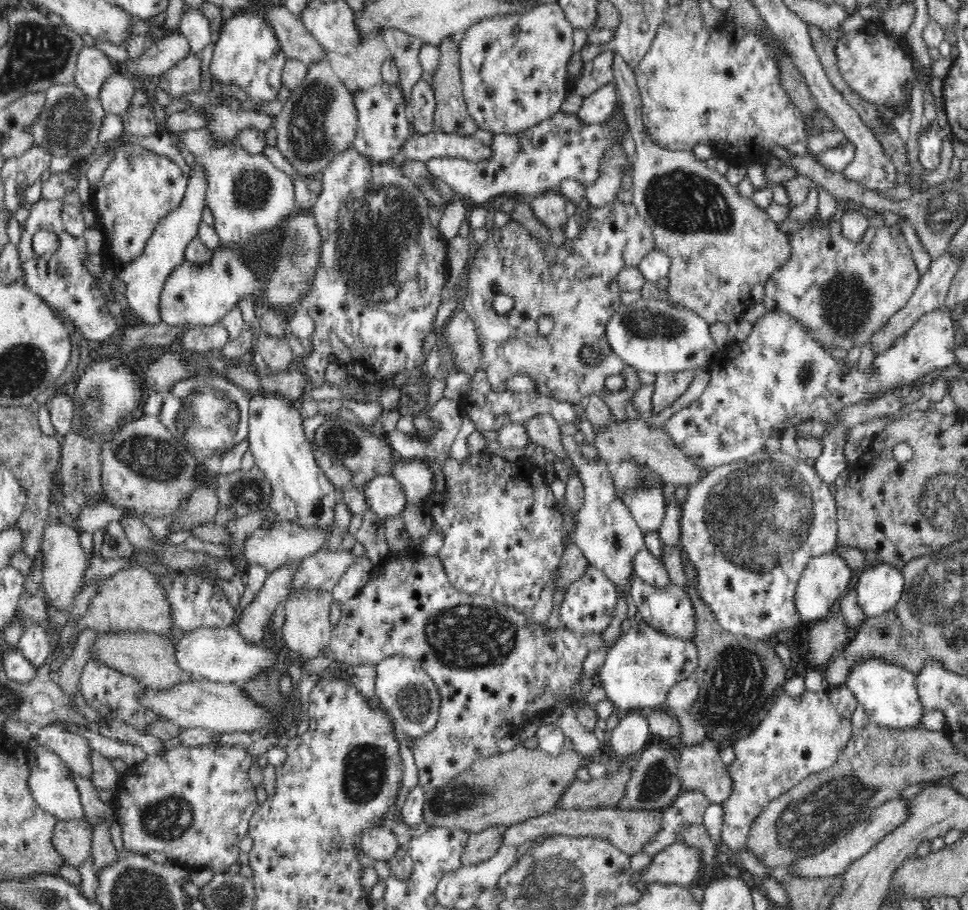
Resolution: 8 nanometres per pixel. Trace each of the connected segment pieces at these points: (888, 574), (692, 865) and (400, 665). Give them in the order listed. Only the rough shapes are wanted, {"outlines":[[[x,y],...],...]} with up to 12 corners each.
{"outlines":[[[889,563],[855,577],[867,618],[892,610],[905,578]],[[682,843],[658,852],[642,883],[697,883],[702,853]],[[414,659],[376,666],[375,696],[416,740],[436,726],[441,696]]]}

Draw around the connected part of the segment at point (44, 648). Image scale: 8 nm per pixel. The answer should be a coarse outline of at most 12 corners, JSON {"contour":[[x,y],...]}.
{"contour":[[32,623],[24,629],[16,649],[41,670],[51,654],[50,635]]}

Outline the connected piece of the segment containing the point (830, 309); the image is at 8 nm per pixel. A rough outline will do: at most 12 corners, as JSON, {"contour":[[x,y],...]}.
{"contour":[[796,232],[767,311],[860,348],[919,285],[906,237]]}

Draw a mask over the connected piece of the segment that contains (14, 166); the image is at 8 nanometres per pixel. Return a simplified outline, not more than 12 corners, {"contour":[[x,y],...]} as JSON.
{"contour":[[32,144],[22,155],[8,159],[1,175],[23,172],[31,186],[53,157],[49,150]]}

